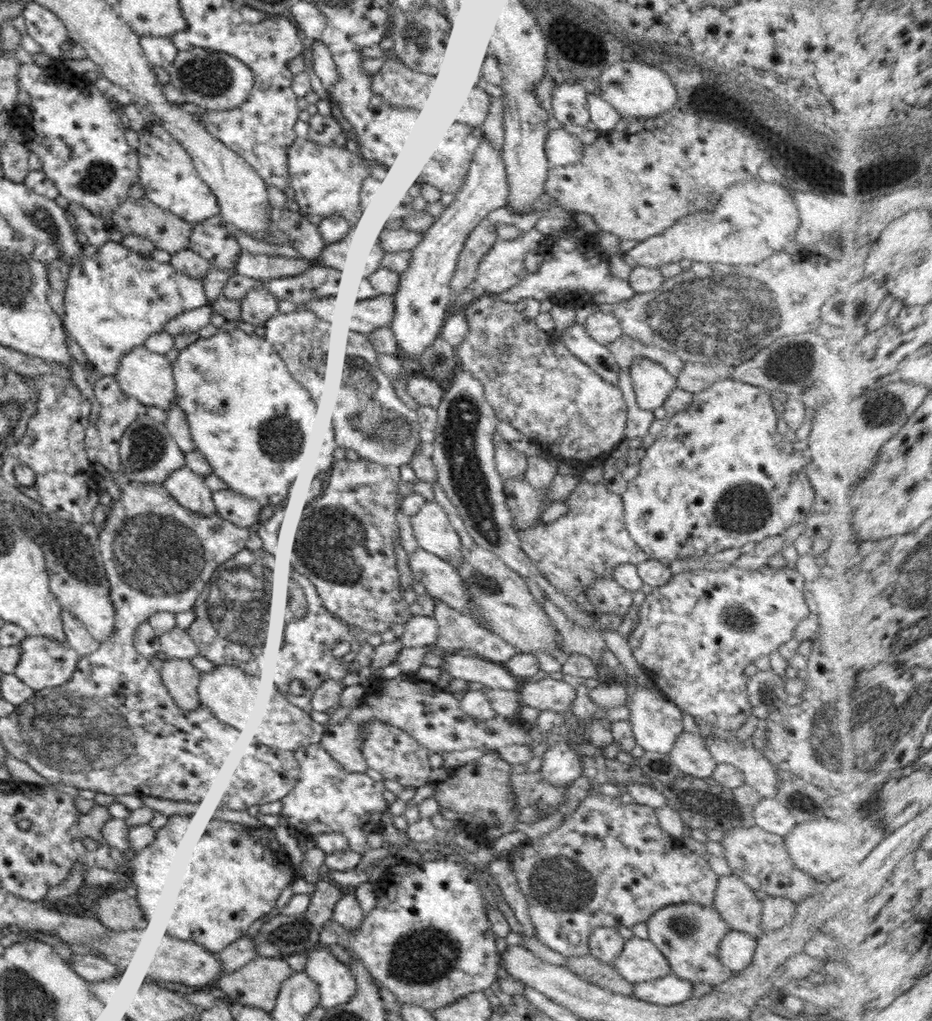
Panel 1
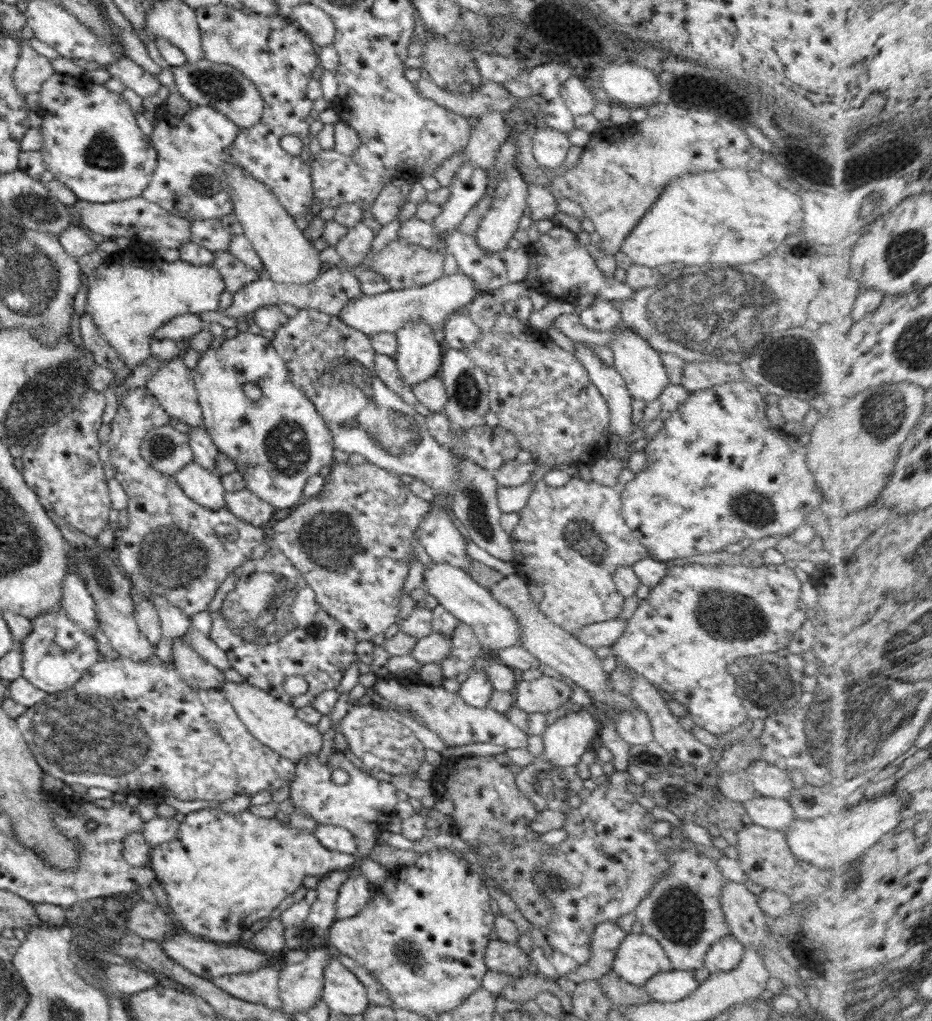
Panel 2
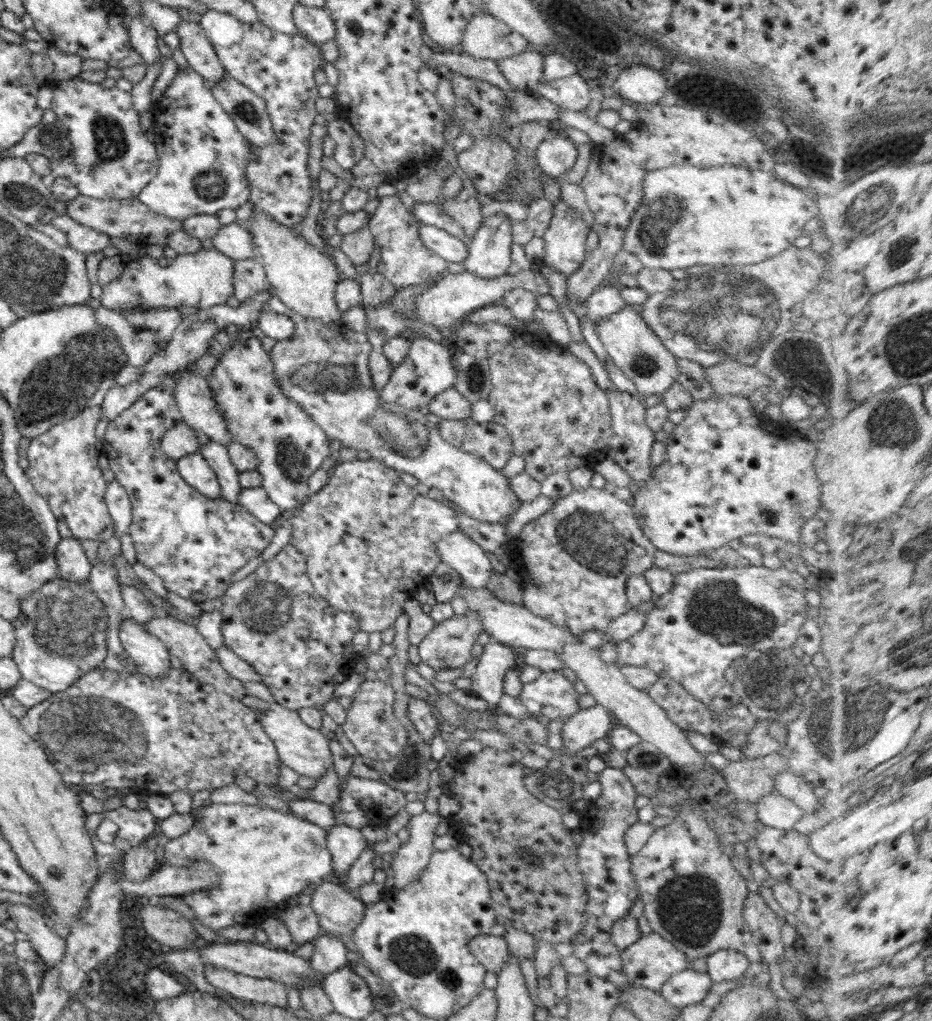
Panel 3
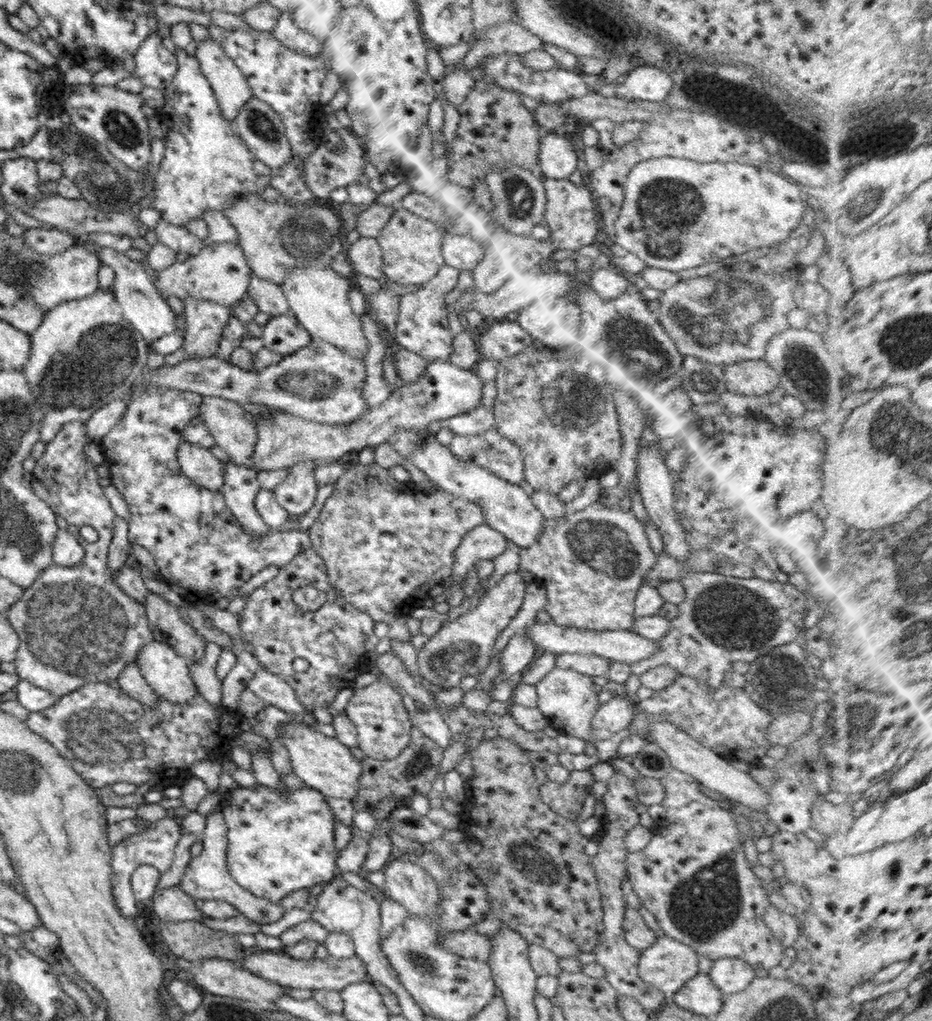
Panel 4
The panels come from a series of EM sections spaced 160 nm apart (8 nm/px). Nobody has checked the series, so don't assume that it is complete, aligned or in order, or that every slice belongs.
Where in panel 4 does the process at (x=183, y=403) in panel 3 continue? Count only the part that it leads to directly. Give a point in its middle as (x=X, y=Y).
(x=233, y=426)

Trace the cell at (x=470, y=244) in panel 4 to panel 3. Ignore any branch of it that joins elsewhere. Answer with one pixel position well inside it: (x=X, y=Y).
(x=452, y=249)

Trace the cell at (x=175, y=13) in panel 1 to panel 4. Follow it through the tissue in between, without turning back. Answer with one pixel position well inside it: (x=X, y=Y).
(x=230, y=84)

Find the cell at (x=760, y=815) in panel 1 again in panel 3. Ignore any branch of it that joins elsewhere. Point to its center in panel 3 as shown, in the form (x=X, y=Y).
(x=775, y=811)

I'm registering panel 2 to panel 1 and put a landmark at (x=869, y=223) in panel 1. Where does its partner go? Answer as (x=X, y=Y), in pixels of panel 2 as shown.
(x=858, y=219)

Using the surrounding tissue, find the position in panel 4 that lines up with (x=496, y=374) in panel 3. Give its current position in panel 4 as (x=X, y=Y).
(x=500, y=378)

